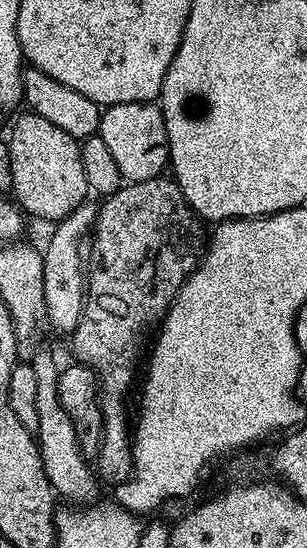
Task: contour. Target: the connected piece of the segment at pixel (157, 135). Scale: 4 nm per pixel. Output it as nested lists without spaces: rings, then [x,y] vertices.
[[[132,102],[104,107],[99,133],[111,157],[115,159],[115,164],[119,164],[119,172],[126,183],[146,182],[166,173],[169,166],[169,141],[160,105]]]

